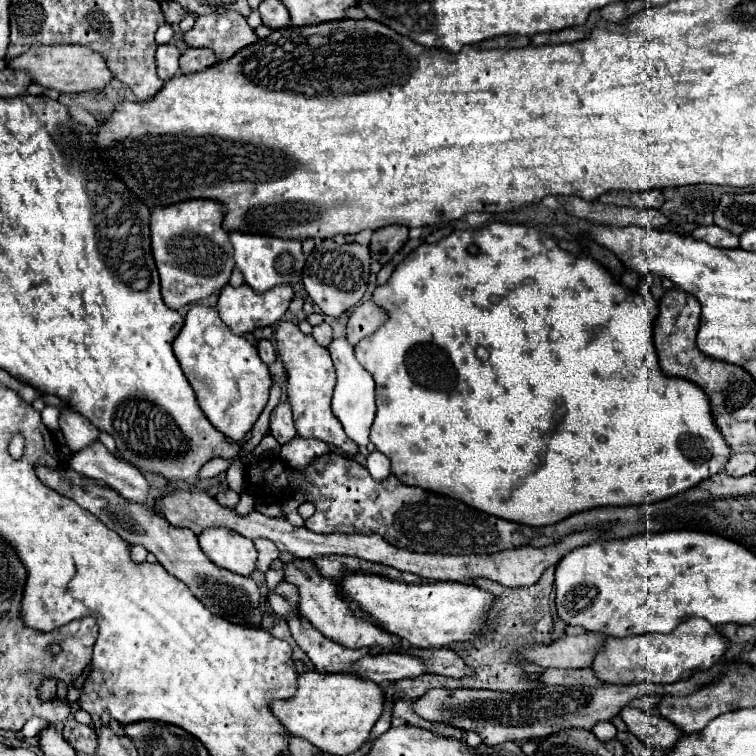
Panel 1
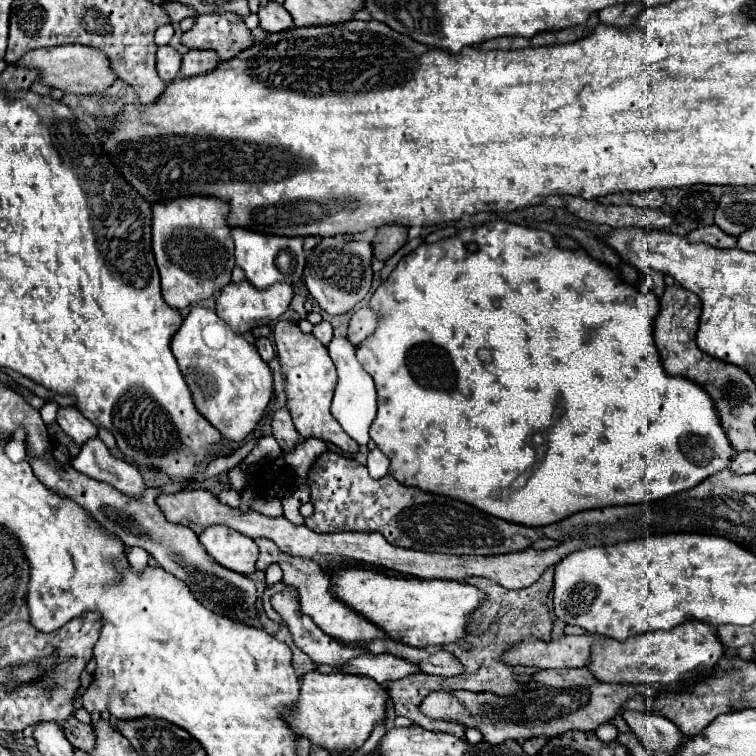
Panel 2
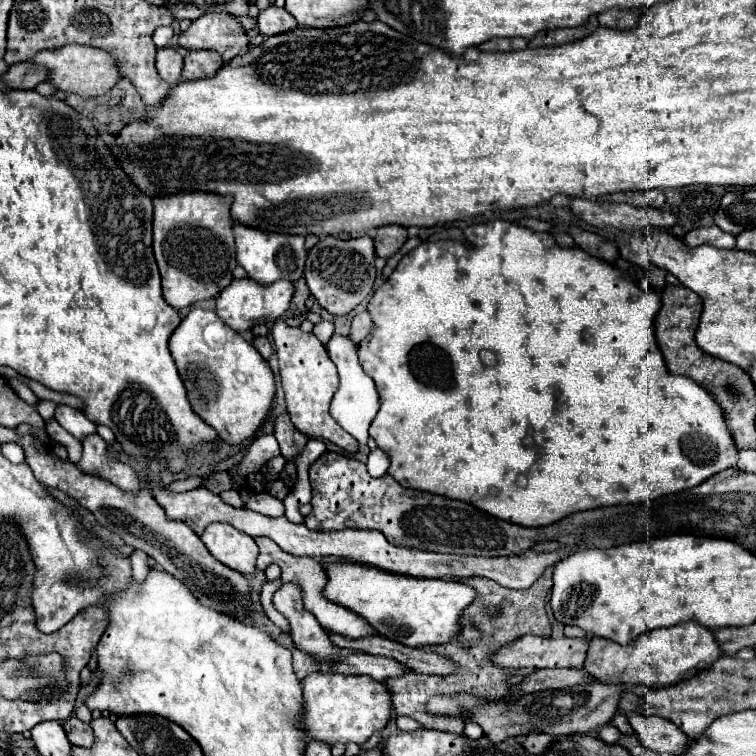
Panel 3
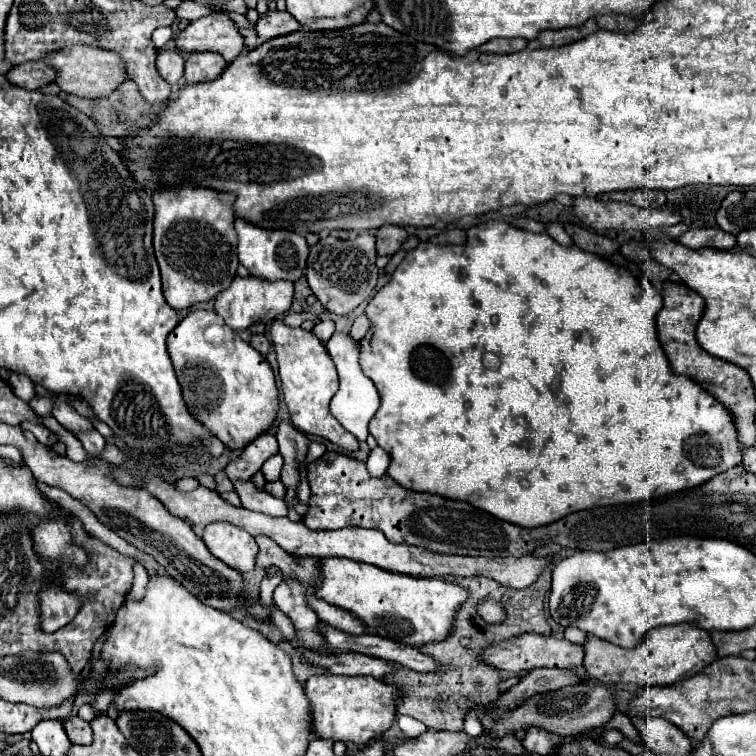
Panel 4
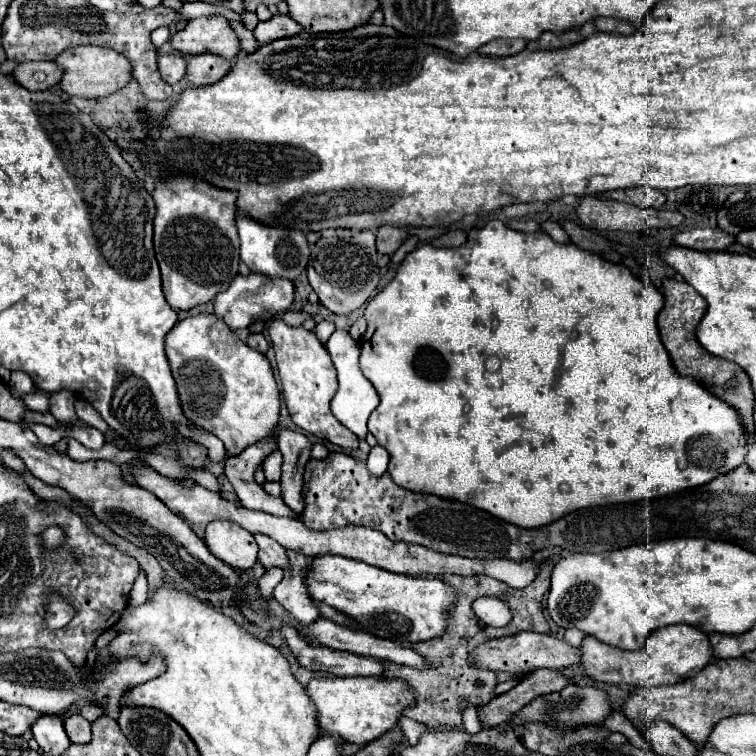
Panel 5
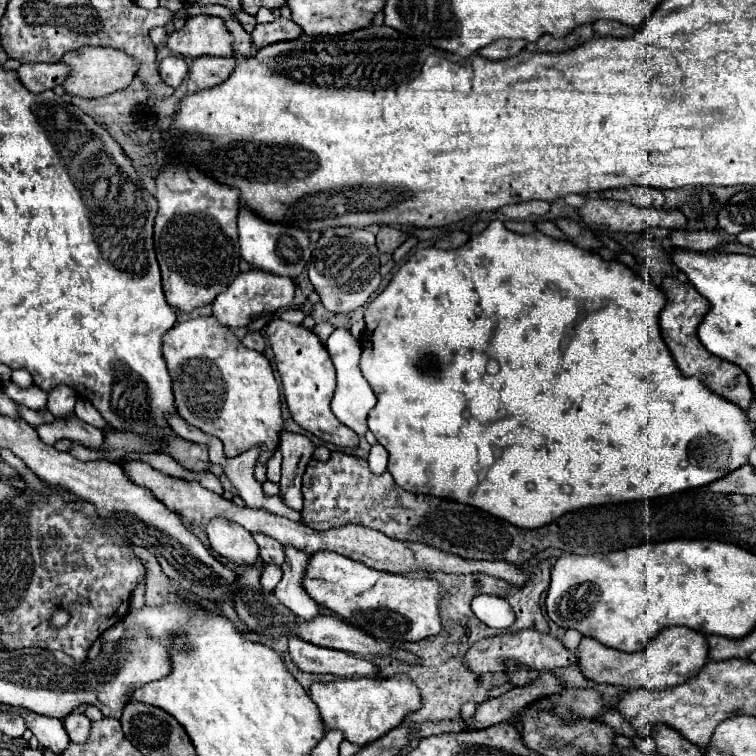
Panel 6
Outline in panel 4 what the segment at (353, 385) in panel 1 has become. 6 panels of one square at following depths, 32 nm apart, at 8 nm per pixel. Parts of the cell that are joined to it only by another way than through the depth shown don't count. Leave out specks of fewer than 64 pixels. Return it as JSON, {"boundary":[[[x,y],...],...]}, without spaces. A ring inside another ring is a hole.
{"boundary":[[[334,332],[332,338],[326,342],[326,350],[330,354],[330,358],[334,360],[336,364],[336,370],[338,370],[338,378],[340,378],[340,388],[338,392],[334,394],[332,402],[330,402],[330,412],[332,416],[348,430],[352,432],[360,442],[366,440],[368,436],[368,422],[370,418],[374,416],[374,412],[378,410],[378,404],[380,404],[380,398],[378,398],[378,392],[376,392],[376,386],[372,384],[372,380],[368,380],[358,364],[358,354],[360,354],[360,346],[358,342],[354,342],[348,334],[342,334],[342,332]]]}

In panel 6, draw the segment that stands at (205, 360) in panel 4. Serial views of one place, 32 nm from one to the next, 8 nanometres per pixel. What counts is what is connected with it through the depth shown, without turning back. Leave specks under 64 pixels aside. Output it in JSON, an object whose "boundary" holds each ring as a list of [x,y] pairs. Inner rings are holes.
{"boundary":[[[214,316],[194,318],[182,324],[176,324],[162,336],[162,356],[166,360],[170,378],[172,378],[172,392],[174,392],[174,406],[178,416],[182,416],[188,424],[196,426],[204,434],[216,436],[224,444],[224,456],[232,458],[250,448],[260,448],[258,462],[254,466],[254,478],[264,484],[266,480],[266,464],[274,456],[280,444],[280,434],[284,432],[284,418],[280,408],[280,390],[274,378],[272,366],[268,358],[260,352],[248,350],[242,342]]]}

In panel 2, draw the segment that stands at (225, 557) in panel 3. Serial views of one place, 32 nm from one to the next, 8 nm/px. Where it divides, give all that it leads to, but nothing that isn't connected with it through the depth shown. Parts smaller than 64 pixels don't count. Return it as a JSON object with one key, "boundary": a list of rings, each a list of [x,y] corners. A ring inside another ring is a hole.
{"boundary":[[[222,524],[208,526],[198,538],[218,564],[244,576],[256,570],[258,546],[252,538],[236,532],[234,528]]]}

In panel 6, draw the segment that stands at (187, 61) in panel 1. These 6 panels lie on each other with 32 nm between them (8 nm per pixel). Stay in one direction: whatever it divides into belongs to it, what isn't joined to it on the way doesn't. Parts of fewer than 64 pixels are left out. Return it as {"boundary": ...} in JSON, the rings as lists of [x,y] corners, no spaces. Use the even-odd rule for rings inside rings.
{"boundary":[[[202,56],[190,62],[188,78],[196,82],[198,88],[214,88],[228,80],[232,70],[236,68],[236,58],[216,58],[216,56]]]}

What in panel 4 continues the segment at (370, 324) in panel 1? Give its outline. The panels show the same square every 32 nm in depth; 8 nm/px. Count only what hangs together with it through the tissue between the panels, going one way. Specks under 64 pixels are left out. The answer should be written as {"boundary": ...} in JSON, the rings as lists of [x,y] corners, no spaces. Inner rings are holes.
{"boundary":[[[362,314],[353,322],[349,335],[356,342],[360,342],[364,338],[364,334],[368,332],[368,328],[370,328],[370,320]]]}

